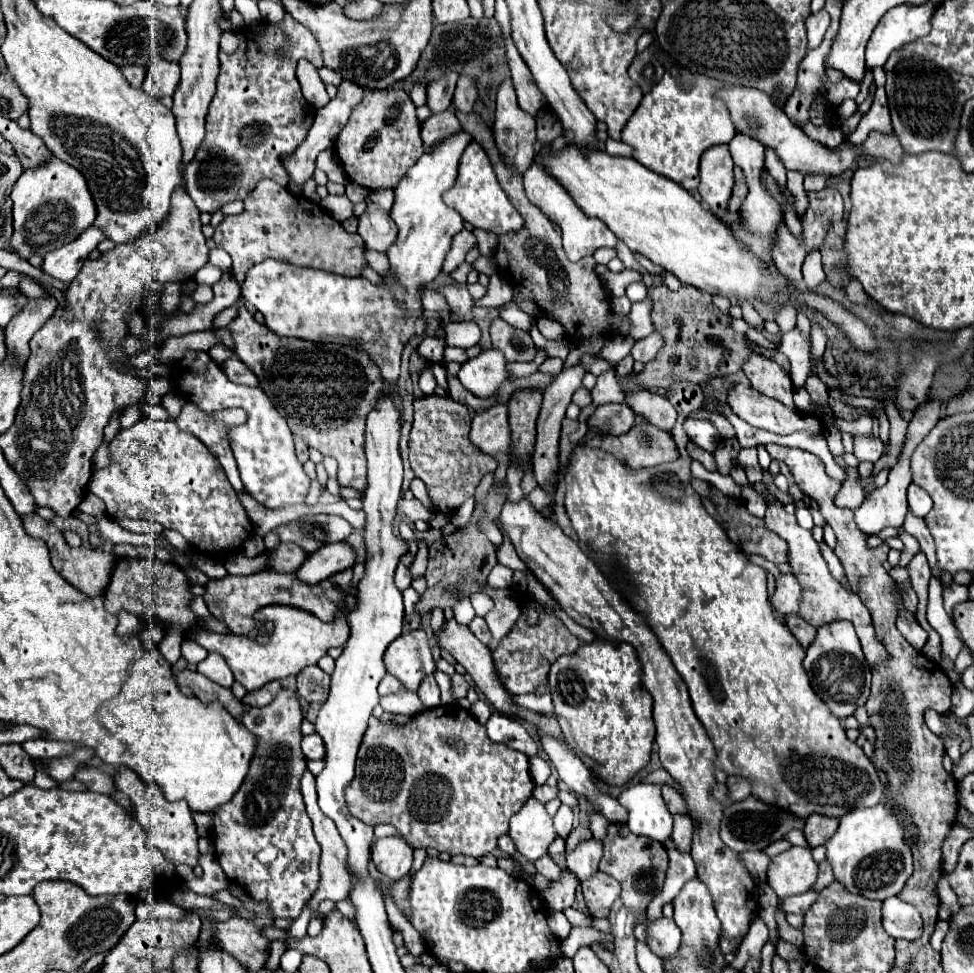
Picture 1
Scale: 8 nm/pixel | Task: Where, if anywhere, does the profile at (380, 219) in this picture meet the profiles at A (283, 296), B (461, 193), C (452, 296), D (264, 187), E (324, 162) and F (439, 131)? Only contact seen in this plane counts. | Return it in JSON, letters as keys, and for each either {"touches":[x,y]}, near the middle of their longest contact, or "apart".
{"A":{"touches":[396,228]},"B":"apart","C":"apart","D":{"touches":[362,239]},"E":"apart","F":"apart"}

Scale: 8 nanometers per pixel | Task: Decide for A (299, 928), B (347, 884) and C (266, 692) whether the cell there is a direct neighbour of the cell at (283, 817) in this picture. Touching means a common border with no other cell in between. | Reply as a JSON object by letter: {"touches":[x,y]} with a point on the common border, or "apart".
{"A":{"touches":[301,910]},"B":{"touches":[313,833]},"C":{"touches":[265,704]}}

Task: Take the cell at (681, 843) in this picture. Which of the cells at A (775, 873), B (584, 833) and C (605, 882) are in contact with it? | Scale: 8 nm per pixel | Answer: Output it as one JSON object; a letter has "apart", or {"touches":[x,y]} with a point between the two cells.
{"A":"apart","B":"apart","C":"apart"}

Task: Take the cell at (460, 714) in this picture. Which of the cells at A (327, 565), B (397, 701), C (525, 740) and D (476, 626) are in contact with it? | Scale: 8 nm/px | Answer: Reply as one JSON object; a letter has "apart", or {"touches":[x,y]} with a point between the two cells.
{"A":"apart","B":{"touches":[419,712]},"C":{"touches":[504,744]},"D":"apart"}

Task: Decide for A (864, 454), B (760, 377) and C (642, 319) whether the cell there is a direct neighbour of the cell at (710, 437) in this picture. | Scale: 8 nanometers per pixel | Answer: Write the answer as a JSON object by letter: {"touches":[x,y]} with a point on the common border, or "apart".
{"A":"apart","B":"apart","C":"apart"}

